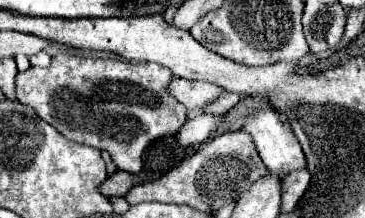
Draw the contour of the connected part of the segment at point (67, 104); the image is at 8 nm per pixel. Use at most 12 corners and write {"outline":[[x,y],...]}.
{"outline":[[59,53],[17,99],[139,173],[187,109],[157,63]]}

